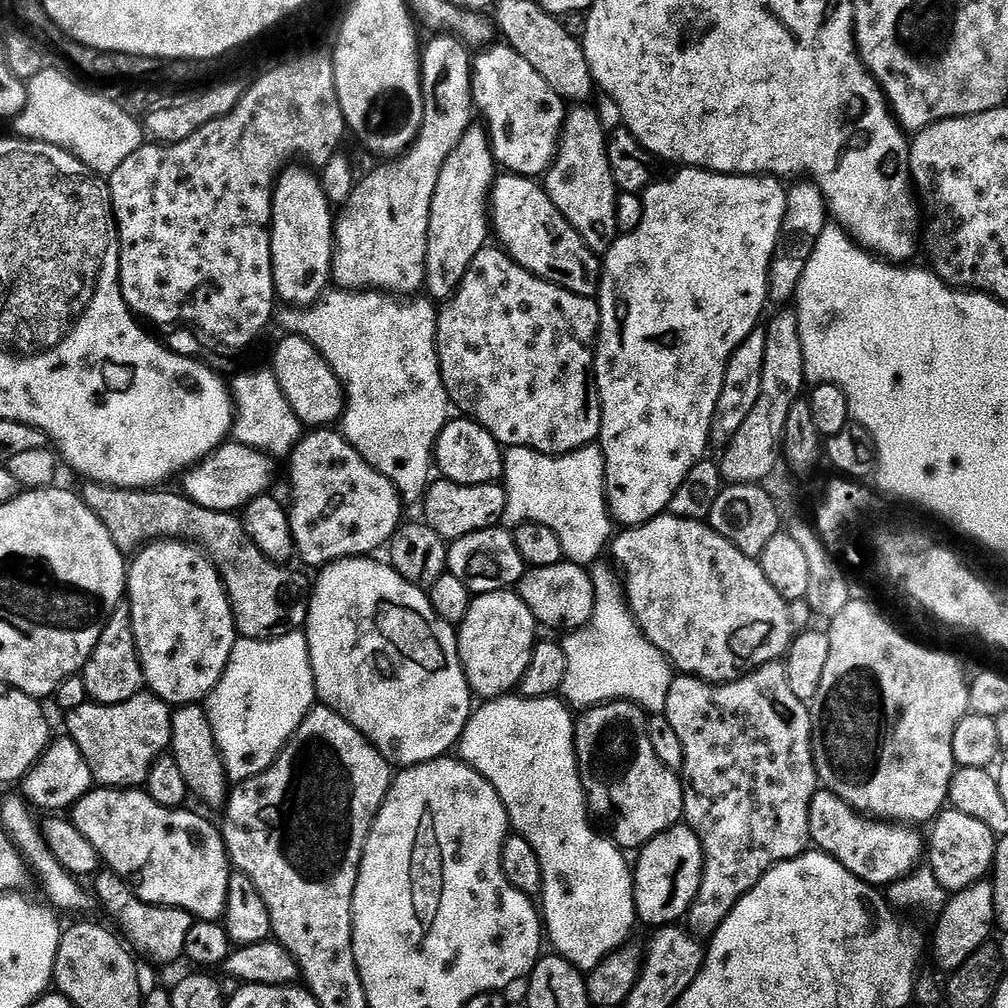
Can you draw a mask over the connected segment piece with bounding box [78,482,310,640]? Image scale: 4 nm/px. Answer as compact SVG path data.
M84 482L84 483L81 483L81 485L82 485L81 488L78 488L78 495L79 495L80 500L82 501L82 503L84 503L86 505L86 507L88 507L88 509L91 510L91 512L94 513L94 515L96 515L96 517L98 518L98 522L102 522L102 526L106 526L106 530L110 530L110 538L114 538L114 546L118 546L118 550L122 553L125 553L125 554L135 553L137 550L143 548L145 544L150 544L150 543L153 543L158 540L177 540L179 538L185 538L187 541L190 541L190 542L199 542L202 545L204 551L208 553L208 557L212 559L212 565L214 565L214 567L217 568L218 571L220 571L220 577L222 578L222 582L224 583L224 589L226 589L226 591L228 591L228 597L230 598L230 602L232 603L232 613L234 614L234 622L236 623L237 633L239 633L239 635L241 637L243 637L243 639L245 639L245 640L275 640L277 636L281 635L281 633L291 632L293 630L299 629L301 626L307 625L307 623L308 623L308 602L310 599L310 580L307 580L307 578L304 577L303 574L300 572L291 572L291 570L288 569L288 566L285 566L283 563L277 562L275 560L271 560L270 558L266 558L266 554L262 554L262 550L258 550L258 546L254 546L254 542L250 538L250 534L246 534L246 530L244 529L243 519L241 519L241 517L239 515L237 515L237 513L235 513L235 512L219 512L218 510L206 510L206 506L198 506L197 504L195 504L195 502L193 502L193 500L189 500L188 497L184 495L183 491L180 491L180 490L176 490L176 492L160 492L160 491L164 491L164 490L153 490L150 488L116 488L112 484L93 484L91 482Z

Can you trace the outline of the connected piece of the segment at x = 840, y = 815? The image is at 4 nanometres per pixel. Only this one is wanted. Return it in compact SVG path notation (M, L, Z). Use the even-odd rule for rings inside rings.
M817 790L808 811L808 834L811 843L821 852L833 856L846 866L850 874L873 886L887 886L901 880L922 860L922 836L912 826L881 822L858 814L855 808L842 802L827 790Z

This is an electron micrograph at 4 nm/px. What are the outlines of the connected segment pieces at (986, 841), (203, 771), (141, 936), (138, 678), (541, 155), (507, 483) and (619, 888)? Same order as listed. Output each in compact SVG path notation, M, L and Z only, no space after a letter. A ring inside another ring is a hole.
M951 806L931 821L932 833L926 836L926 864L934 870L934 878L944 887L944 891L955 894L974 886L979 880L991 873L996 863L997 837L990 826L978 822L978 818L970 818L970 814L962 814Z
M199 703L177 707L172 713L172 743L170 755L178 762L182 775L186 778L186 786L193 797L196 796L204 804L223 805L230 795L230 781L224 772L224 760L220 757L218 746L214 742L214 730L210 730L210 718L207 711Z
M101 870L94 877L94 896L109 916L120 926L119 931L146 955L154 960L168 964L171 960L180 960L184 954L186 937L190 934L190 926L194 918L181 908L168 908L165 904L147 904L136 896L131 884L123 880L117 872Z
M121 602L114 614L110 614L102 630L102 638L98 638L98 646L94 646L90 658L84 663L82 675L89 701L97 704L121 704L134 698L145 687L144 671L134 638L132 607L127 602Z
M492 42L481 48L484 49L472 56L472 102L475 111L484 115L482 124L492 145L492 156L497 165L509 173L543 177L558 148L566 101L522 54L507 44Z
M509 448L504 453L504 474L502 477L502 487L504 489L504 493L506 494L506 510L504 511L504 519L502 521L503 527L509 530L515 530L515 528L520 524L525 524L526 522L538 522L538 526L546 526L549 530L554 530L554 534L558 534L558 542L562 542L562 550L564 551L564 560L569 564L578 564L581 566L592 566L592 563L595 562L596 559L599 558L600 555L605 555L606 549L609 547L610 541L614 535L614 521L612 519L612 514L608 510L608 493L604 487L604 465L603 463L596 462L596 464L564 464L568 462L540 462L544 464L536 464L536 460L538 461L538 453L534 450L530 450L529 448Z
M519 694L498 696L481 705L473 711L466 730L460 736L459 759L494 786L508 815L511 831L534 846L538 866L542 866L538 900L542 905L542 928L547 943L548 940L552 943L551 951L555 955L587 974L629 943L628 935L632 927L637 927L638 921L633 865L624 857L627 855L620 845L592 829L594 820L588 811L588 796L584 792L580 763L576 757L573 709L556 696L525 700Z

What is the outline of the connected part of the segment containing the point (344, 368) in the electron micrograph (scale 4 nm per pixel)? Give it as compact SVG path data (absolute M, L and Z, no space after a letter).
M329 287L315 304L303 310L288 310L284 332L306 338L322 354L344 387L342 435L378 474L382 474L399 494L405 505L419 505L434 476L436 439L447 426L454 405L442 382L436 349L438 308L431 299L401 298L381 290L353 290Z

